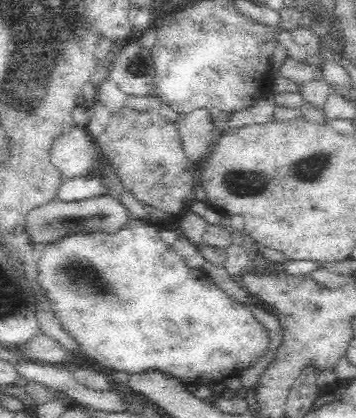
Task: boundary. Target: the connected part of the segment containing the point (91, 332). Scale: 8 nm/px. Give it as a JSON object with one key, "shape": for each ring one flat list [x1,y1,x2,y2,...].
{"shape":[[130,219,120,231,116,233,102,233,102,231,72,231,66,233,58,239,52,239,48,243,44,243,42,253,38,257,38,281,40,287,44,291,44,297,50,301,52,313,56,315,56,321,60,321,62,329,78,343,78,349,82,355,94,359,100,365,112,367,114,371,124,371,128,375,140,375,146,371,158,371,164,375,170,375,186,385,194,385,194,387,216,387,220,383,224,383,230,377,240,377,244,371,254,369,260,365,260,361,266,357,266,353,270,351,270,343,272,343,272,335,268,331,268,327,254,315,254,311,238,301,232,301,222,289,218,289,212,279,202,271,202,269,190,269,182,263,182,257,178,257,172,249,168,249,164,245,164,241,158,235,158,229,154,225,146,225,144,221,138,219]]}

